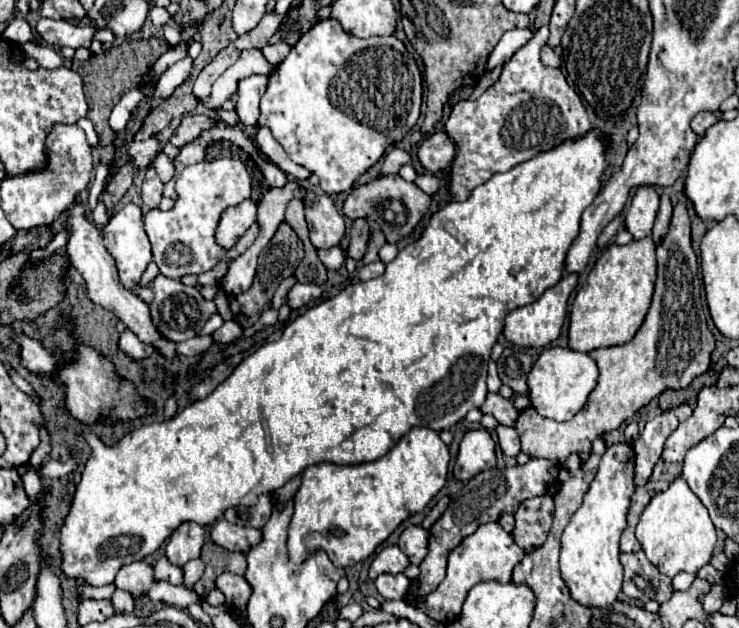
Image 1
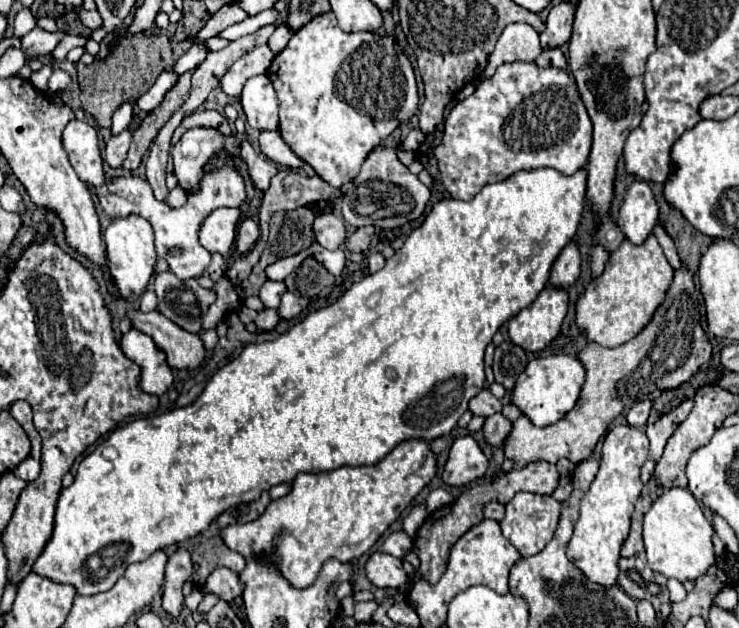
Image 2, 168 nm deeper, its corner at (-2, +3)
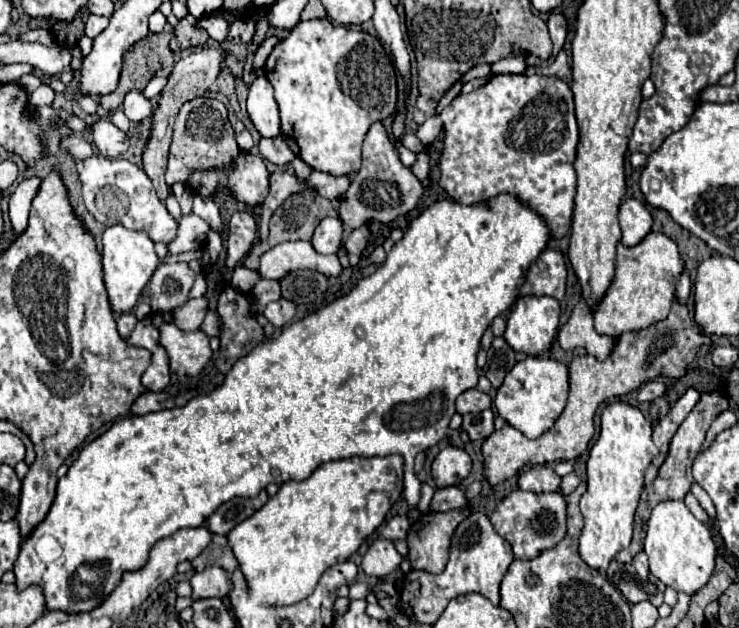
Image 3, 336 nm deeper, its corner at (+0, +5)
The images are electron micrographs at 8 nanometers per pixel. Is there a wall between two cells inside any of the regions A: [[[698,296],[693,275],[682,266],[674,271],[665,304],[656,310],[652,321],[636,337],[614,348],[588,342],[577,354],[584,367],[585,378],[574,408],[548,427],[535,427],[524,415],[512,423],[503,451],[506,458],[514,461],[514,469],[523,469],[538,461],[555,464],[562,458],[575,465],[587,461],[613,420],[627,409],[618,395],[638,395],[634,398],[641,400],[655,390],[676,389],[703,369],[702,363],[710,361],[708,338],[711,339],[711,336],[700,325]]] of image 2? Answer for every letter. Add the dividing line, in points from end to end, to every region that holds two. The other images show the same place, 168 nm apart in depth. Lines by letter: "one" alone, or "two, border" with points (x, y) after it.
A: one

